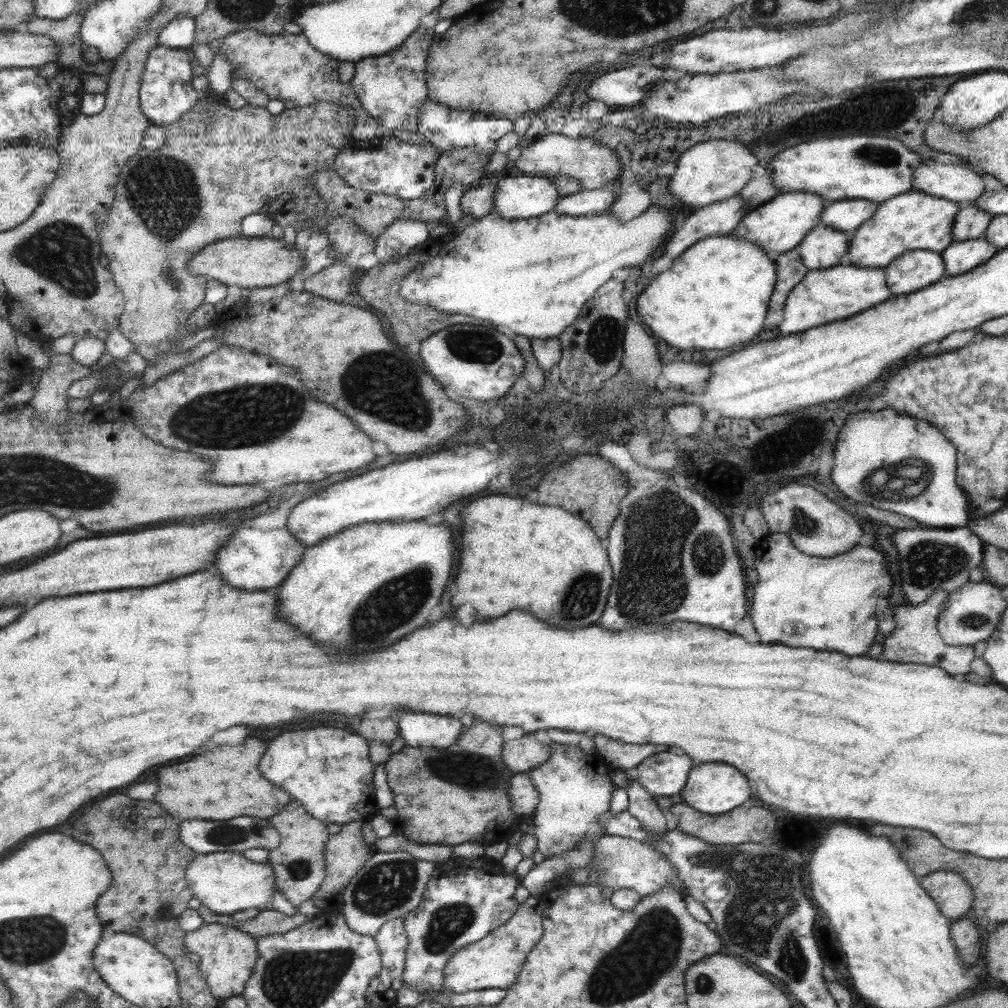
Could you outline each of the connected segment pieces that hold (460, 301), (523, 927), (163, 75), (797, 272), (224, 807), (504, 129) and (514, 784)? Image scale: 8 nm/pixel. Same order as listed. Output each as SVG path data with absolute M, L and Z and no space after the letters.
M650 206L645 209L641 214L635 216L629 220L629 222L619 222L616 218L610 218L608 211L603 213L596 213L594 216L567 216L553 212L552 210L545 214L531 217L527 219L511 220L510 218L503 218L498 214L495 214L492 210L480 219L470 219L467 224L459 223L456 226L456 230L459 231L457 234L457 242L451 240L447 242L447 246L441 248L441 253L436 257L429 259L429 261L418 265L414 271L411 271L409 275L405 275L399 283L399 296L403 300L409 302L415 302L422 305L429 305L435 307L440 311L445 311L449 315L461 314L463 316L473 316L482 320L482 324L487 326L496 326L496 332L504 332L504 330L498 330L498 326L507 326L507 330L516 335L524 336L528 339L543 339L543 338L555 338L557 334L561 334L567 326L570 326L575 322L579 311L583 308L583 304L595 294L595 290L612 279L611 275L613 271L621 268L641 266L654 251L657 246L662 244L665 230L670 226L670 216L667 211L661 207Z
M529 896L526 901L519 903L517 912L505 924L495 927L478 942L468 944L455 952L444 967L445 990L459 994L470 990L511 987L522 972L526 956L542 938L541 912L541 904Z
M155 45L147 55L146 65L142 70L141 86L138 90L138 100L146 119L155 126L178 122L186 112L196 106L196 90L191 88L191 70L189 58L183 49L165 48Z
M793 247L790 251L778 255L775 259L777 267L777 282L774 286L773 295L767 303L769 312L781 310L788 300L791 290L801 283L807 274L807 268L803 265L798 247Z
M247 738L241 746L219 746L219 750L213 750L209 754L201 754L193 760L167 766L157 774L159 790L155 794L155 802L163 804L167 812L173 810L175 818L199 818L199 820L229 820L235 816L259 816L259 818L269 818L273 814L277 815L283 806L289 802L289 794L283 792L281 788L275 788L271 782L267 782L259 770L257 764L265 752L265 742L257 738Z
M428 98L420 106L418 127L415 133L423 136L433 147L441 151L453 148L472 148L475 154L492 154L495 144L503 134L511 132L514 121L503 117L494 117L469 113L468 111L449 111L438 102Z
M514 774L510 780L510 788L508 788L507 798L511 803L511 812L513 816L524 817L530 816L537 807L538 797L537 789L531 782L529 775Z

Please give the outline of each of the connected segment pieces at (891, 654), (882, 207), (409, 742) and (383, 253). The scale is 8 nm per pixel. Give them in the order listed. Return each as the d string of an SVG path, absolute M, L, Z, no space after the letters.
M938 590L921 604L891 606L895 626L894 630L887 634L881 643L882 656L885 657L885 661L926 664L942 668L951 676L969 672L969 664L973 660L973 647L948 645L942 640L942 636L936 629L946 600L948 600L948 593Z
M907 191L878 203L873 215L848 234L845 262L856 268L884 269L903 252L928 250L941 253L952 242L953 217L961 206L919 191Z
M397 710L398 732L405 746L437 748L445 750L449 744L455 744L462 732L461 722L453 716L439 716L439 714L425 714L425 712L409 712Z
M397 220L392 222L375 240L374 253L378 264L395 262L408 255L413 246L427 238L441 238L439 225L427 230L423 222L416 220Z

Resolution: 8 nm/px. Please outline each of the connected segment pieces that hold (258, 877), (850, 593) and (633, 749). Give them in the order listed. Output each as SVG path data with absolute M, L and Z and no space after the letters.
M214 852L211 854L196 854L188 866L189 868L186 868L187 884L200 904L216 915L232 915L234 912L241 912L241 910L247 910L247 908L253 908L253 906L262 911L263 906L271 900L273 887L276 886L274 872L268 862L253 864L248 859L245 860L242 853Z
M769 532L764 537L759 539L754 546L754 564L755 572L758 574L758 581L756 585L750 588L750 611L748 612L749 618L755 632L759 635L759 642L763 644L787 644L791 648L815 648L815 650L835 650L847 656L866 656L867 648L873 644L873 638L877 634L877 620L875 620L875 606L881 598L887 598L893 584L891 584L891 576L885 568L885 560L877 550L871 550L871 547L853 547L850 551L843 554L831 556L831 558L819 558L818 556L809 556L796 548L788 536L781 533Z
M601 734L592 735L595 746L595 757L601 762L611 764L613 770L625 771L637 767L643 760L663 752L663 748L655 744L623 744L615 740L609 740Z

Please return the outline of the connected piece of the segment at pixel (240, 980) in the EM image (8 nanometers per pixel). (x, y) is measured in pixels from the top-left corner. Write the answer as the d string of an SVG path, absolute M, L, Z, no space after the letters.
M204 923L199 928L185 932L184 943L188 952L199 956L197 966L203 971L204 979L211 985L212 995L225 1000L242 993L246 980L258 960L257 938L235 927L215 923Z

